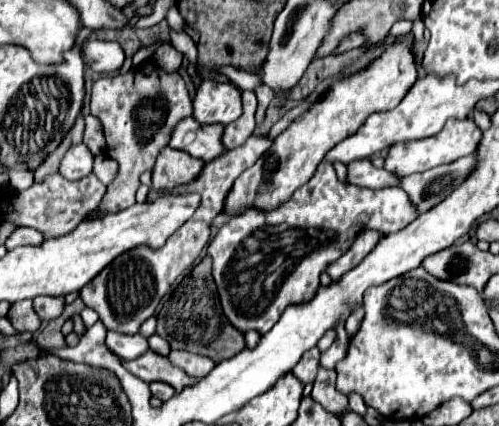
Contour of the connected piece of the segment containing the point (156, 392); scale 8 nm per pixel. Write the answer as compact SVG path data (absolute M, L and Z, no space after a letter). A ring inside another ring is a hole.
M151 382L149 388L151 388L151 394L155 398L159 398L161 402L167 402L175 394L175 390L171 390L171 386L165 384L165 382Z

